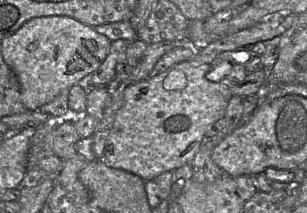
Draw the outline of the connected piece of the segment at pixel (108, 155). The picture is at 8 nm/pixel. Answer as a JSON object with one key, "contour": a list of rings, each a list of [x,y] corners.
{"contour":[[[183,61],[155,76],[148,76],[142,81],[128,85],[123,91],[122,104],[114,113],[114,122],[105,143],[104,155],[99,160],[109,167],[137,175],[145,182],[163,172],[191,164],[207,130],[217,120],[225,117],[228,102],[233,96],[229,86],[206,77],[210,69],[210,64],[193,66],[190,61]]]}

